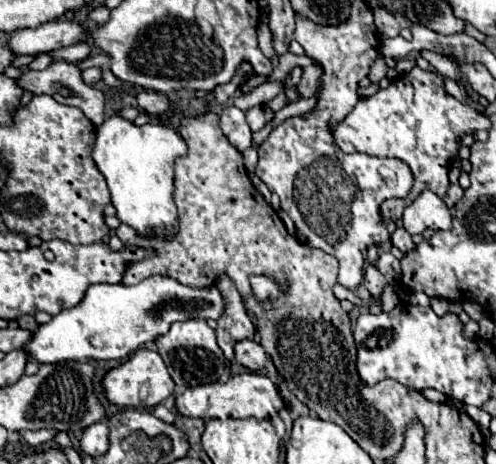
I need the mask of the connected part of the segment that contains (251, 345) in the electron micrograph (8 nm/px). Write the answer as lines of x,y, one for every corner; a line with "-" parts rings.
239,340
235,344
235,358
239,364
243,364
251,370
259,370
269,362
263,346
257,344
255,340

